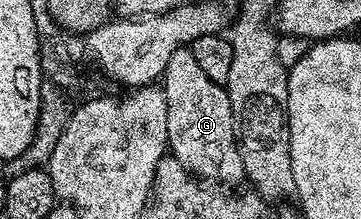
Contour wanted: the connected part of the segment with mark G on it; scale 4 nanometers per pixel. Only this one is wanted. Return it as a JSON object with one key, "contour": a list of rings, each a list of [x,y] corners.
{"contour":[[[186,46],[171,54],[165,67],[163,87],[167,98],[168,151],[189,173],[202,181],[217,186],[242,183],[246,179],[244,164],[226,85],[211,82],[199,62],[195,62],[192,47]]]}

